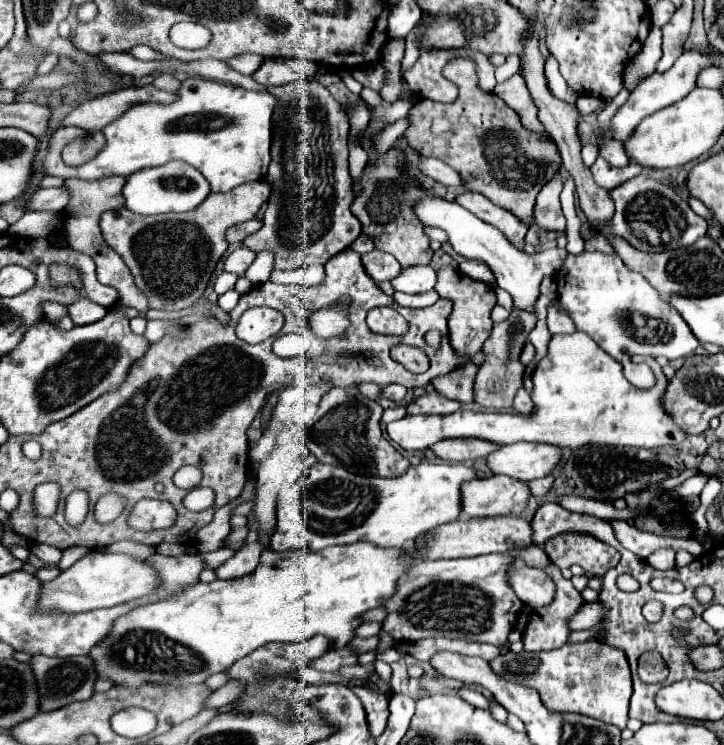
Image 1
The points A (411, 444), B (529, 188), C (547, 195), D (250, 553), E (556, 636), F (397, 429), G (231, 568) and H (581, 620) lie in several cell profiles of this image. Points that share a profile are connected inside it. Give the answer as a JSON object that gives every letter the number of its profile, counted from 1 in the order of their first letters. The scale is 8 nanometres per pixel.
{"A":1,"B":2,"C":3,"D":4,"E":5,"F":1,"G":4,"H":6}

